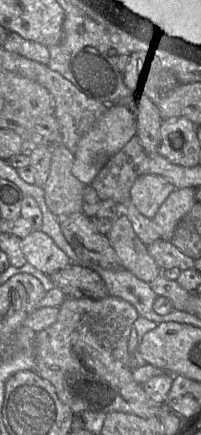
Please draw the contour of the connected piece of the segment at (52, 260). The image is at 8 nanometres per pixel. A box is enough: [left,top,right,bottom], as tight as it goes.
[20,229,73,275]

